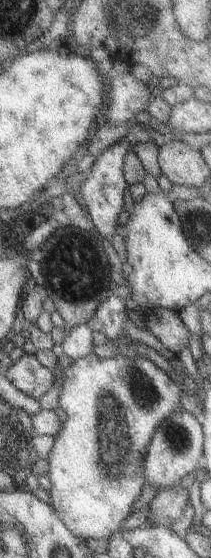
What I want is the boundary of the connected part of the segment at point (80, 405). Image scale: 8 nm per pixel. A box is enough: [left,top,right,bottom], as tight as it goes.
[45,353,182,539]

